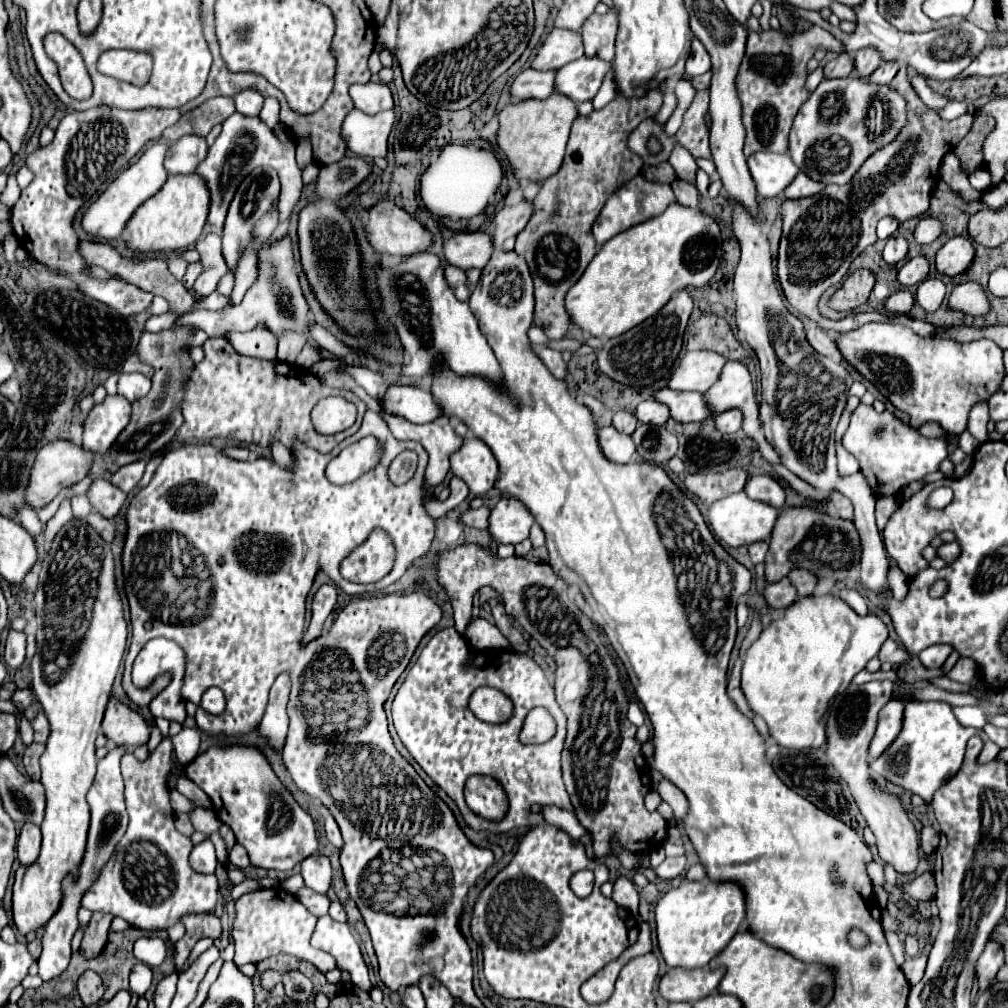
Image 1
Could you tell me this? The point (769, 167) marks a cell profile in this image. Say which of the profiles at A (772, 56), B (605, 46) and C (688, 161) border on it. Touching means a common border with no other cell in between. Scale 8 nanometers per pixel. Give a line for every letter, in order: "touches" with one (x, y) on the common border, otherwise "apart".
A: touches (766, 151)
B: apart
C: apart

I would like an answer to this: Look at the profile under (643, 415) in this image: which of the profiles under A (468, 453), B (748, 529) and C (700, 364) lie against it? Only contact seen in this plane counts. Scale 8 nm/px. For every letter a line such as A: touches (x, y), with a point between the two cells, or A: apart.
A: apart
B: apart
C: apart

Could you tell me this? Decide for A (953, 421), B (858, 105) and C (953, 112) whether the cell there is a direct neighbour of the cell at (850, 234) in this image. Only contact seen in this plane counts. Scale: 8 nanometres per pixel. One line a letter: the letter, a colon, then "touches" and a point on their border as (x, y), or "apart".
A: touches (840, 332)
B: touches (884, 144)
C: touches (950, 120)

